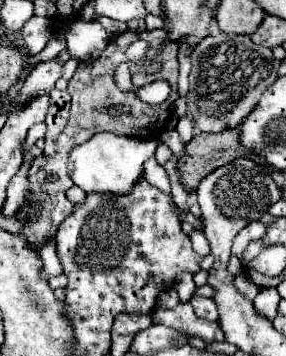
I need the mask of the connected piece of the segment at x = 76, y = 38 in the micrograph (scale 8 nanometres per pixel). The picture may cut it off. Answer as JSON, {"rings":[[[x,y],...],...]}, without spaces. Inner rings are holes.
{"rings":[[[85,19],[73,21],[69,31],[65,33],[65,39],[67,39],[69,55],[77,57],[83,63],[93,61],[95,57],[99,57],[99,53],[109,43],[109,37],[107,37],[103,25],[95,19],[91,19],[91,21],[85,21]]]}

